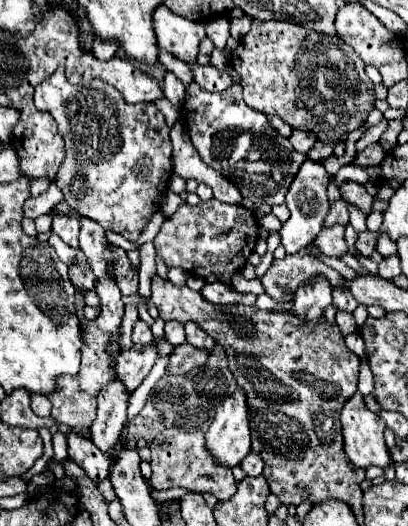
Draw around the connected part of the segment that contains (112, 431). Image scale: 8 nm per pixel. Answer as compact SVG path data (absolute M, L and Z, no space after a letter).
M119 379L107 383L101 389L97 419L91 425L93 443L101 451L109 451L117 443L125 417L127 417L129 397L131 397L131 391L127 391L123 381L119 381Z

